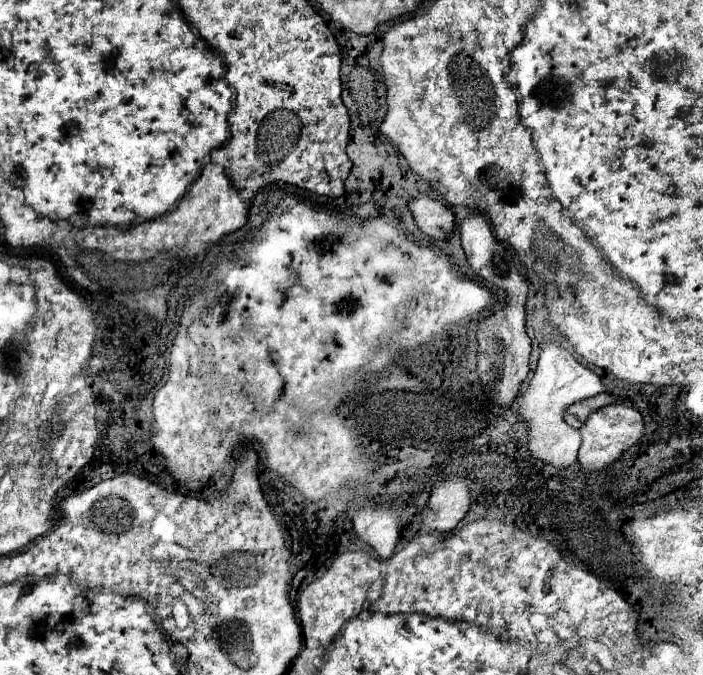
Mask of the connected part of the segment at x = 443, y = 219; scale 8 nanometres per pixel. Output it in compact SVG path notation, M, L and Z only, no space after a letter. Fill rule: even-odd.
M418 192L418 196L410 200L408 208L412 210L420 230L430 236L444 238L454 228L454 214L446 206L442 206L438 200L426 196L424 192Z

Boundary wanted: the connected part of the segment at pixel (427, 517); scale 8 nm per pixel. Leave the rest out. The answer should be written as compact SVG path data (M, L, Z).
M446 478L430 492L428 506L422 512L422 522L432 530L454 530L470 508L470 490L464 478Z

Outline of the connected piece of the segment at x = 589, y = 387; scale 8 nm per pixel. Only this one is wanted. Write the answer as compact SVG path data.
M538 332L538 336L544 340L544 346L540 350L538 368L534 372L534 378L524 394L520 412L530 424L530 452L540 458L546 464L552 466L570 466L576 462L578 448L580 448L580 430L568 426L564 422L564 412L568 406L582 402L586 398L598 396L602 388L602 380L588 368L584 368L562 344L560 338L546 338L548 334Z

